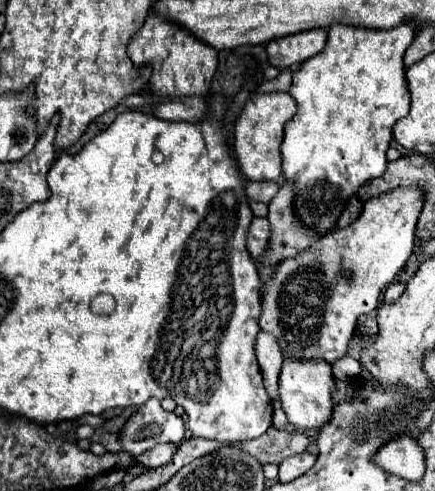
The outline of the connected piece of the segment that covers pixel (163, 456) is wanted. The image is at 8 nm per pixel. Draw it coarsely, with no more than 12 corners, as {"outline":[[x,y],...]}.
{"outline":[[157,444],[137,456],[141,466],[165,466],[177,446]]}

